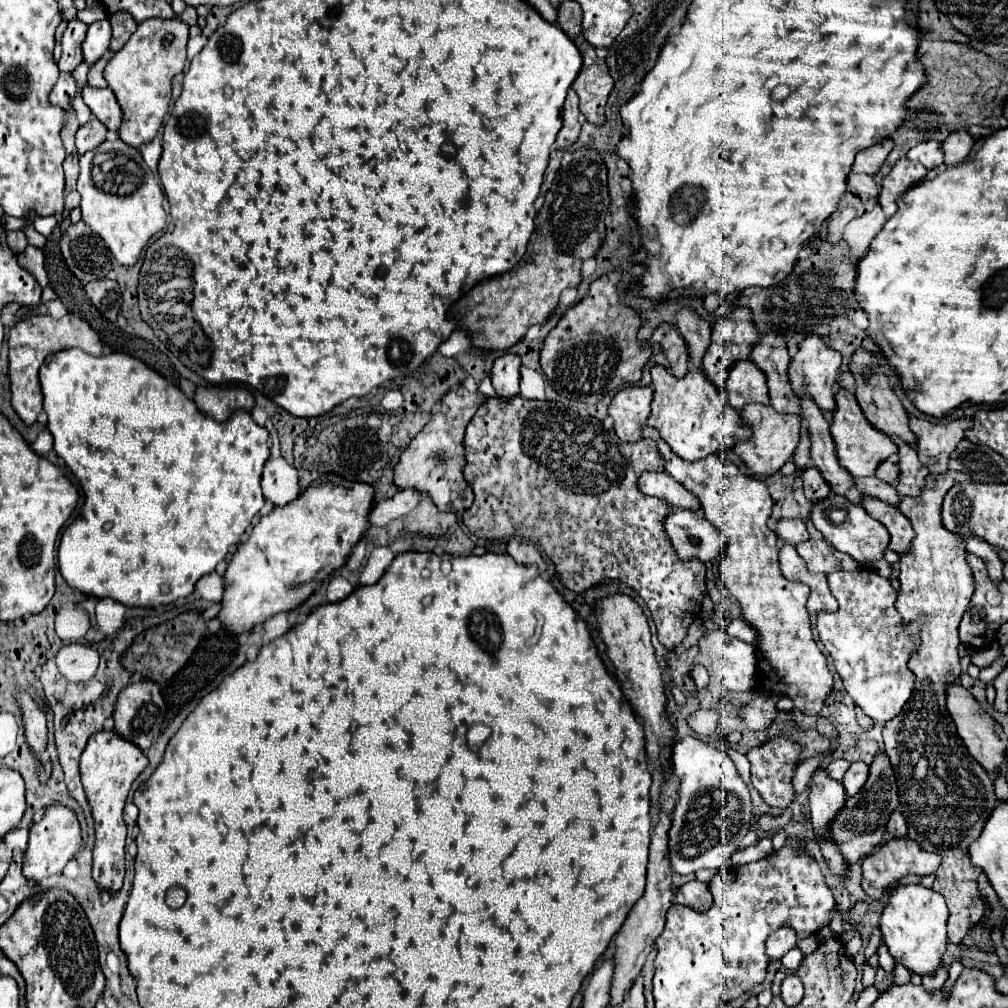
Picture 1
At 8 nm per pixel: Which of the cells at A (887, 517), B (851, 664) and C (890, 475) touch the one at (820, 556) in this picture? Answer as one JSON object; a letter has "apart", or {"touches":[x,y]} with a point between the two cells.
{"A":"apart","B":{"touches":[843,569]},"C":"apart"}

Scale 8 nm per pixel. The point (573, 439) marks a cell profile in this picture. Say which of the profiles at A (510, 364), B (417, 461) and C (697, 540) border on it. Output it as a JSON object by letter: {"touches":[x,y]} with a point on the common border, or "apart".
{"A":{"touches":[507,398]},"B":{"touches":[465,459]},"C":{"touches":[672,546]}}

